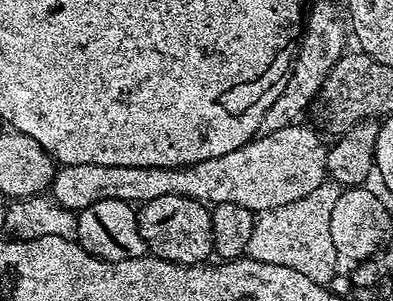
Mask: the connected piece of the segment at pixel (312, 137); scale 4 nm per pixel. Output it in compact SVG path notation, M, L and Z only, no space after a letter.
M304 123L282 127L282 131L260 133L241 149L218 159L206 159L183 169L146 167L106 167L105 165L66 165L56 170L51 196L62 207L79 211L102 199L143 203L158 195L182 195L195 201L217 205L239 203L259 215L268 209L294 203L310 195L328 177L329 146Z

